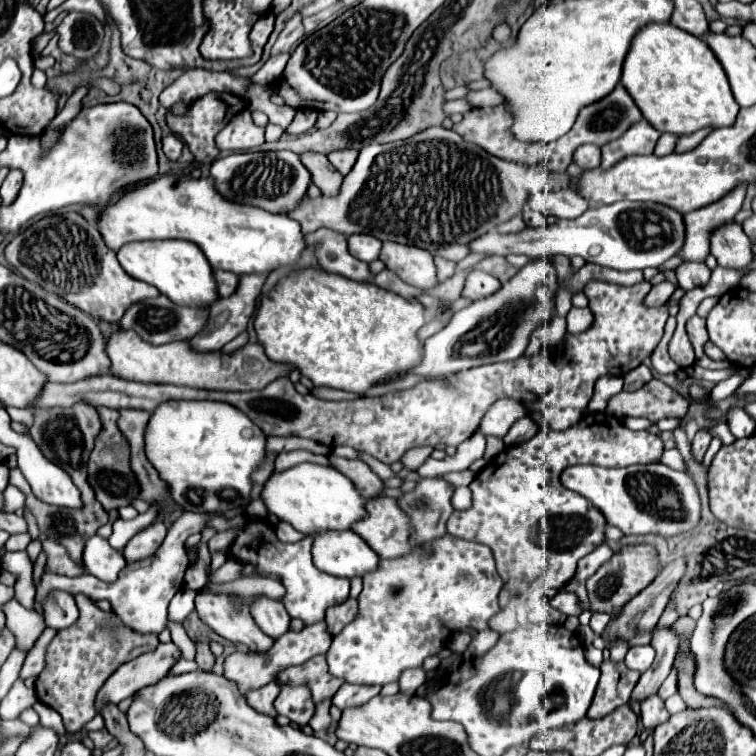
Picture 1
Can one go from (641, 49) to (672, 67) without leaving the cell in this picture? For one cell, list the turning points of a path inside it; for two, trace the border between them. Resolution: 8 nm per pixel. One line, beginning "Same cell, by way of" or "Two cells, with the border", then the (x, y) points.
Same cell, by way of (650, 57)

